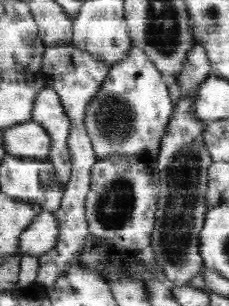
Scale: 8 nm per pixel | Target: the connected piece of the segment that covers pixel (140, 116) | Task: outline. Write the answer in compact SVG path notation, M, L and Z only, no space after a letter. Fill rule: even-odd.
M134 44L127 53L124 60L111 66L98 94L84 112L84 127L97 159L112 153L150 154L152 149L160 146L174 112L175 102L170 99L168 86L147 54Z

